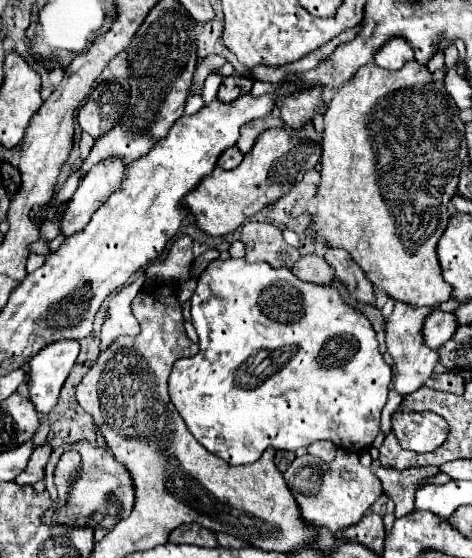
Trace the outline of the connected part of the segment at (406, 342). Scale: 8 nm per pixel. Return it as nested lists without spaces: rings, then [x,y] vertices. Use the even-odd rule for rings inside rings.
[[[396,302],[394,312],[390,314],[390,318],[386,322],[386,348],[394,360],[396,370],[398,370],[398,380],[394,384],[394,390],[400,396],[408,396],[408,394],[416,392],[420,386],[424,386],[424,382],[432,376],[434,366],[438,364],[438,352],[424,346],[422,334],[420,334],[424,318],[430,312],[432,312],[432,308],[414,308],[414,306],[408,306],[404,302]]]

